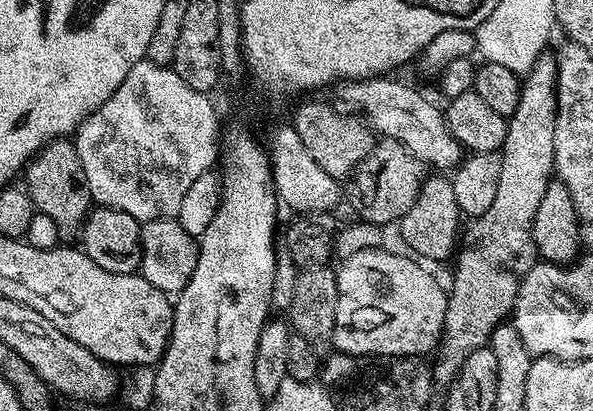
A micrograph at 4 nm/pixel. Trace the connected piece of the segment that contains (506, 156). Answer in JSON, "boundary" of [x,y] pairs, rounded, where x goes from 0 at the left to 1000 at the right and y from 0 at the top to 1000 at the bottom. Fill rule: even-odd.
{"boundary":[[[916,129],[880,192],[877,255],[870,275],[857,285],[853,331],[843,370],[843,450],[836,450],[836,482],[823,518],[809,518],[793,555],[784,555],[769,611],[772,642],[766,650],[766,691],[757,691],[752,759],[742,827],[745,886],[730,895],[728,910],[740,934],[752,932],[774,910],[779,881],[803,849],[821,842],[830,810],[843,788],[855,783],[865,759],[867,735],[880,679],[909,637],[911,623],[897,586],[897,538],[904,538],[904,506],[917,482],[917,460],[931,443],[934,411],[934,336],[938,333],[938,275],[941,273],[941,146],[933,131]]]}

